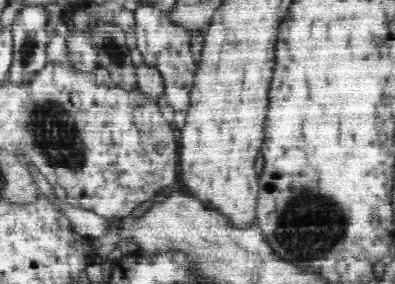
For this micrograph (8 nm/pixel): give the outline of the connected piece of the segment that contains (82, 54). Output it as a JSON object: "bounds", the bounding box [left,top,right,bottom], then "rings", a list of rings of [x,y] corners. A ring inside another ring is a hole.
{"bounds":[66,30,100,72],"rings":[[[74,30],[66,38],[68,45],[68,59],[72,61],[72,67],[86,72],[93,68],[100,68],[99,53],[93,47],[93,41],[87,34],[87,30]]]}

